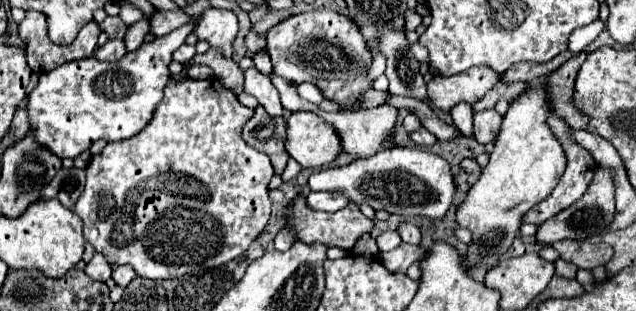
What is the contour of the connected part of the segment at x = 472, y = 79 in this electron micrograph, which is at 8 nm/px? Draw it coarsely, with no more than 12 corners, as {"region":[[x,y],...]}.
{"region":[[488,66],[434,76],[428,96],[440,110],[474,104],[500,82]]}

